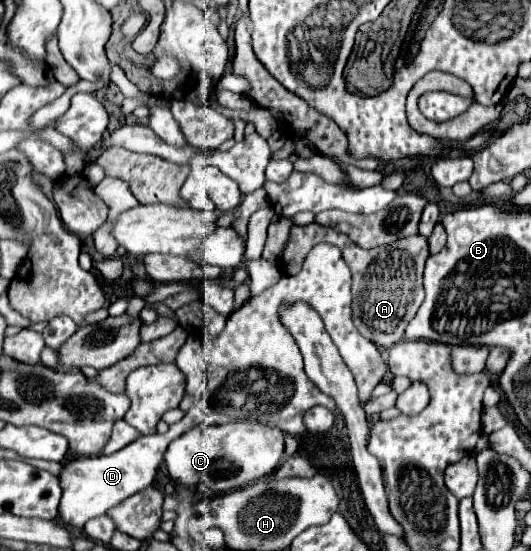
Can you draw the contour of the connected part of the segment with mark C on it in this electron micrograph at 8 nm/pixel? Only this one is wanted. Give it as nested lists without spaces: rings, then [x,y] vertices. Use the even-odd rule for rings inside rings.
[[[229,422],[219,426],[199,424],[173,440],[165,454],[165,464],[173,480],[185,486],[205,482],[213,492],[229,492],[269,476],[285,450],[283,430],[263,426],[259,422]]]

